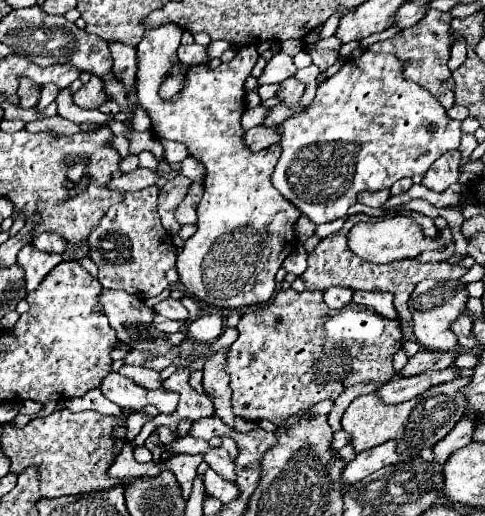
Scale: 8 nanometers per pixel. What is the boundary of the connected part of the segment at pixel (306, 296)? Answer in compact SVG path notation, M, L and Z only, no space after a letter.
M279 290L269 304L247 310L237 330L239 336L225 364L233 390L233 412L239 418L269 420L275 426L317 402L337 400L349 386L391 380L395 374L391 358L403 342L399 320L385 320L359 304L333 310L317 290Z

